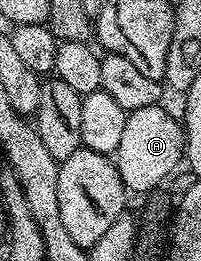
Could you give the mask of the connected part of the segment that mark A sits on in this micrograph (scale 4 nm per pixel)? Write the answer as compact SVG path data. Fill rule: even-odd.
M160 103L126 113L121 132L121 140L116 145L114 161L122 182L130 193L149 194L182 161L185 154L185 130Z

